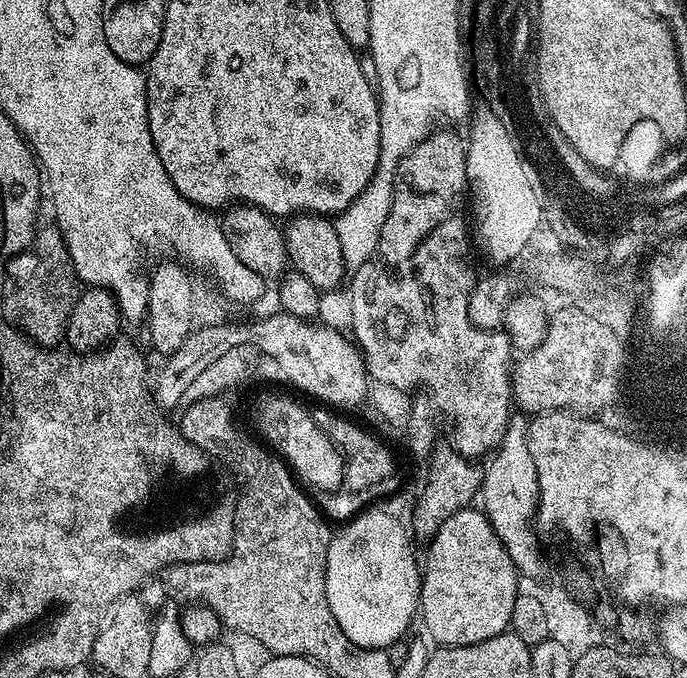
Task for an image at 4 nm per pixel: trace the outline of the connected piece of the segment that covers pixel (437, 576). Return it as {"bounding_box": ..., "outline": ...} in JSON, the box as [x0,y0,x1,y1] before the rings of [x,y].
{"bounding_box":[418,506,522,648],"outline":[[[469,506],[450,514],[434,533],[427,548],[428,557],[422,560],[418,616],[420,620],[424,619],[424,628],[437,640],[435,643],[445,648],[470,646],[509,631],[514,598],[522,591],[522,577],[483,511]]]}

